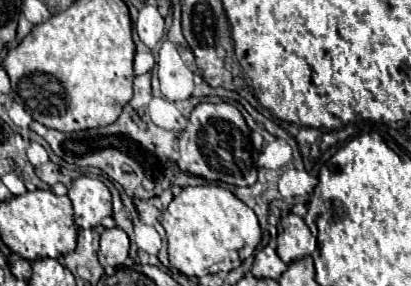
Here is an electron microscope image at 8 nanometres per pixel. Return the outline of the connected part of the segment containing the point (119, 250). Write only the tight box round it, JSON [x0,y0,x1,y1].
[97,227,129,267]

